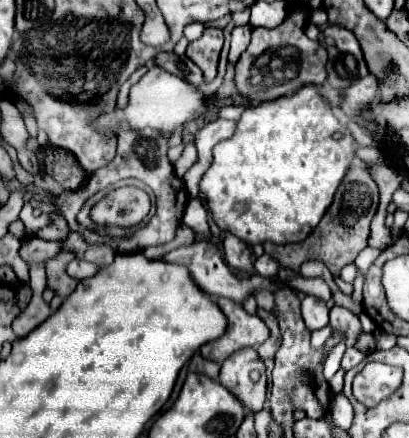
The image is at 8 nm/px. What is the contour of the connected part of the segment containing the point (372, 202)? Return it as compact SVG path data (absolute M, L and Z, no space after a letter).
M351 166L347 176L343 178L343 184L339 186L339 190L335 194L333 204L325 212L319 226L311 232L311 236L307 236L303 242L283 244L283 246L277 246L273 242L265 242L263 248L281 266L291 268L295 272L299 270L299 266L303 262L323 258L323 264L331 270L331 274L337 276L341 272L341 268L355 262L357 254L367 246L369 224L377 212L377 206L379 206L379 190L377 190L375 180L371 178L371 174L363 166Z

